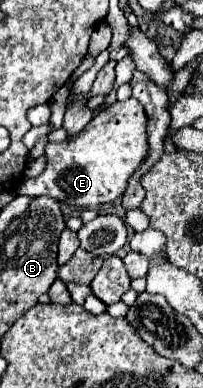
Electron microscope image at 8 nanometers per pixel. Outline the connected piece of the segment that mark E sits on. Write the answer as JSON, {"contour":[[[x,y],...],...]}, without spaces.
{"contour":[[[137,98],[115,102],[105,112],[93,116],[93,120],[77,134],[59,144],[45,146],[45,170],[37,178],[21,180],[19,194],[25,196],[53,196],[59,202],[95,208],[99,204],[113,202],[123,196],[129,176],[145,160],[149,144],[145,134],[147,116]]]}

